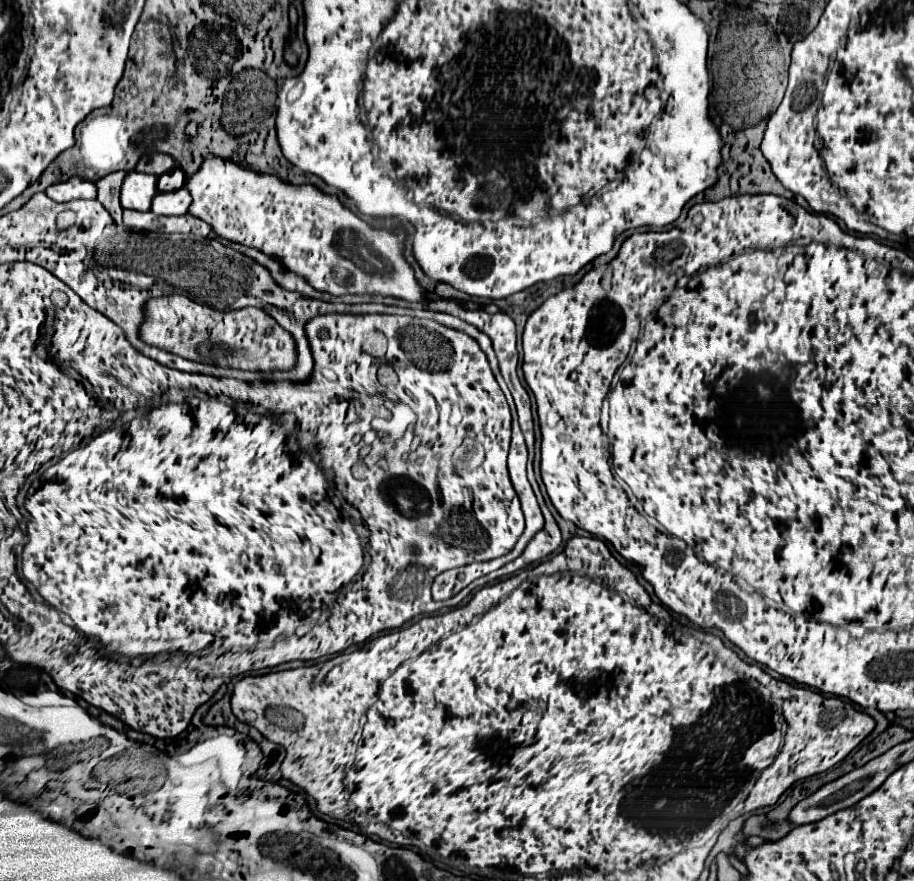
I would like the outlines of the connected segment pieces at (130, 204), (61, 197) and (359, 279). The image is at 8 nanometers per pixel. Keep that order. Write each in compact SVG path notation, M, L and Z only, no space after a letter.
M131 171L123 181L121 205L123 205L123 209L149 211L155 195L157 195L157 177Z
M71 177L69 181L47 187L45 193L57 203L65 203L65 201L73 201L73 199L95 199L97 197L97 187L91 181Z
M207 157L207 159L203 161L201 169L199 169L193 177L187 179L185 187L189 189L189 193L191 193L191 197L193 197L193 203L191 203L191 209L189 209L191 215L201 217L203 221L207 221L207 223L215 229L215 233L219 233L219 235L221 235L223 239L227 239L227 241L235 241L235 243L241 243L241 245L247 245L247 247L255 247L255 249L259 249L259 251L263 251L263 253L267 253L267 255L277 255L277 257L283 261L285 269L303 275L303 277L311 283L311 287L315 287L317 291L327 291L327 293L331 293L331 295L375 293L375 295L393 295L393 297L407 299L407 301L423 301L423 299L425 299L425 291L423 291L423 289L419 287L419 283L415 281L413 269L411 269L411 267L407 265L407 261L403 259L403 239L405 239L405 233L403 233L403 231L385 231L385 229L383 229L383 231L379 231L381 237L377 237L377 231L375 231L375 237L373 237L373 229L371 229L364 220L355 217L349 209L345 209L345 207L341 205L341 201L339 201L335 195L325 195L325 193L321 193L321 191L319 191L317 187L313 187L313 185L301 185L301 187L285 185L285 181L279 181L279 179L273 177L273 175L257 175L255 171L247 169L245 165L237 165L237 163L233 163L233 161L223 161L223 159L219 159L219 157Z

